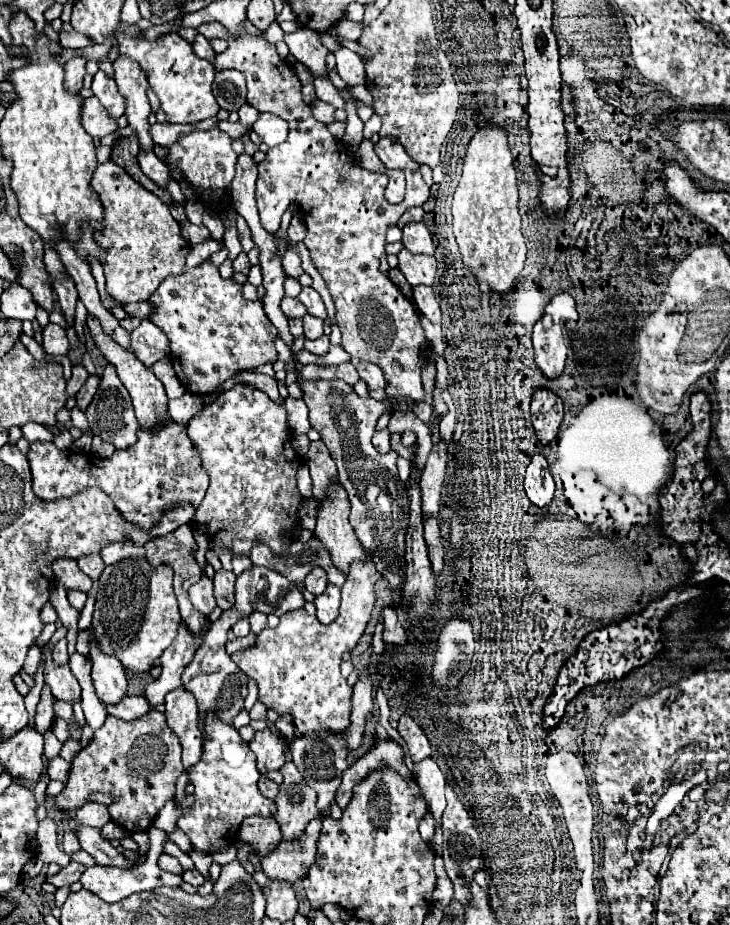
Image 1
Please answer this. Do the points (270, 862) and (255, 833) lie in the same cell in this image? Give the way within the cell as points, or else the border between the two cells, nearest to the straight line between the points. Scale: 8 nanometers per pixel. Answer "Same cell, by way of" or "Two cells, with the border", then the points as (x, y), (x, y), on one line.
Two cells, with the border (237, 838), (254, 845), (256, 849), (262, 854), (269, 853), (270, 849), (273, 849), (274, 845), (277, 845), (279, 842), (281, 842), (282, 839)

